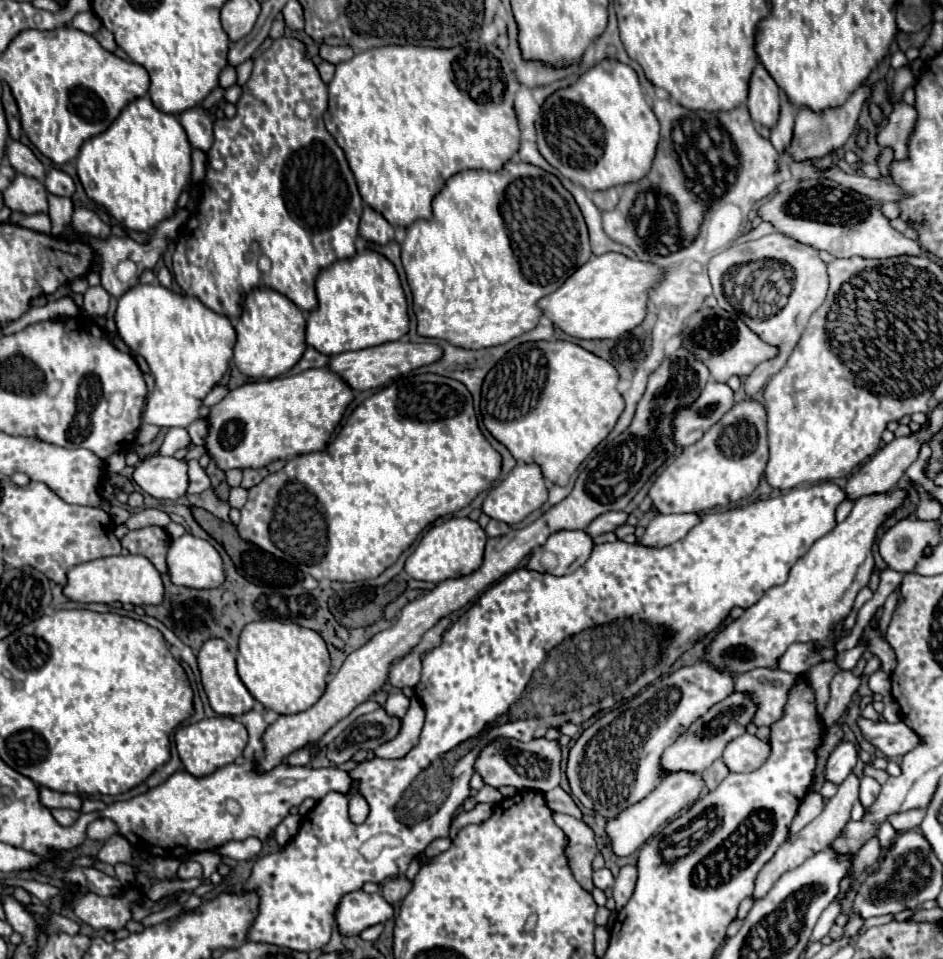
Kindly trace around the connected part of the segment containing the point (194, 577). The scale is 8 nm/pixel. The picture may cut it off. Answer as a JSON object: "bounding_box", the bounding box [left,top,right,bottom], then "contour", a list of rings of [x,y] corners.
{"bounding_box":[167,534,225,588],"contour":[[[193,534],[173,540],[167,554],[171,582],[187,588],[217,588],[225,582],[225,568],[219,552]]]}

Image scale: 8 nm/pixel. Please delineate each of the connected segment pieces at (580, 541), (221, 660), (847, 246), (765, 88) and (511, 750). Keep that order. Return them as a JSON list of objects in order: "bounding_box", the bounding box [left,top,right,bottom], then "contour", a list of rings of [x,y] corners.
[{"bounding_box":[527,530,595,576],"contour":[[[561,530],[561,532],[553,532],[553,536],[549,536],[549,540],[545,542],[545,546],[537,548],[531,554],[527,568],[545,572],[545,566],[541,564],[541,556],[545,552],[551,552],[557,558],[557,566],[551,568],[551,574],[555,574],[555,576],[571,574],[581,564],[585,564],[585,560],[589,558],[593,546],[595,546],[593,538],[585,530]]]},{"bounding_box":[197,638,255,716],"contour":[[[219,638],[207,640],[197,654],[197,664],[199,664],[199,672],[201,672],[201,680],[203,680],[203,688],[207,692],[209,704],[217,714],[241,716],[255,706],[255,698],[249,694],[249,690],[241,682],[235,668],[235,654],[229,650],[229,644],[225,640],[219,640]]]},{"bounding_box":[759,178,925,258],"contour":[[[827,178],[801,180],[795,190],[777,192],[767,204],[759,208],[759,216],[771,222],[775,230],[795,238],[801,244],[809,244],[817,250],[827,250],[835,258],[893,258],[893,256],[925,256],[915,240],[905,238],[891,228],[889,220],[881,214],[881,202],[861,196],[849,188],[839,186]]]},{"bounding_box":[747,64,781,128],"contour":[[[757,64],[751,76],[751,88],[747,100],[747,108],[751,112],[753,122],[773,128],[779,118],[779,102],[781,102],[779,86],[769,76],[769,72],[765,72],[763,64]]]},{"bounding_box":[473,738,561,792],"contour":[[[497,738],[491,744],[487,744],[475,764],[473,770],[483,778],[485,784],[501,788],[501,786],[515,786],[517,790],[533,790],[533,792],[547,792],[555,786],[559,786],[559,762],[561,762],[561,748],[559,742],[551,742],[547,738],[531,740],[531,742],[519,742],[513,738]]]}]

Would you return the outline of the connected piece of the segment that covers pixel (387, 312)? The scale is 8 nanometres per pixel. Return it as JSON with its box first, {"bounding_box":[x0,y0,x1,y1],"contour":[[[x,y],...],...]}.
{"bounding_box":[307,250,409,356],"contour":[[[365,250],[361,254],[355,254],[349,260],[333,262],[329,268],[321,270],[321,274],[317,276],[315,288],[317,288],[319,306],[307,318],[307,344],[323,354],[335,356],[347,350],[363,350],[363,348],[379,346],[385,342],[399,340],[409,332],[407,298],[405,298],[399,274],[391,264],[391,260],[387,260],[379,252]]]}

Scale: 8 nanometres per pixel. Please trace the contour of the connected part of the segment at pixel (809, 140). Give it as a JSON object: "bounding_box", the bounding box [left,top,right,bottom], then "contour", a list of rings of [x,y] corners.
{"bounding_box":[787,86,871,160],"contour":[[[859,86],[841,108],[827,108],[825,112],[813,112],[811,108],[799,108],[797,120],[795,120],[793,142],[787,150],[787,154],[795,160],[819,160],[825,154],[831,154],[839,146],[843,146],[847,142],[847,138],[851,138],[851,134],[855,134],[855,130],[857,130],[857,118],[859,118],[859,112],[861,112],[865,100],[869,98],[869,92],[871,90],[867,86]]]}

